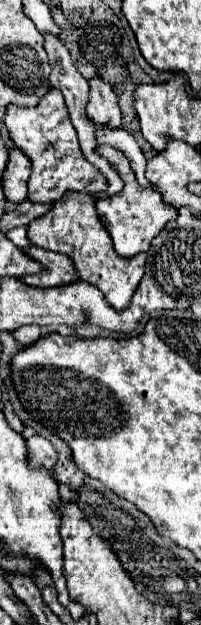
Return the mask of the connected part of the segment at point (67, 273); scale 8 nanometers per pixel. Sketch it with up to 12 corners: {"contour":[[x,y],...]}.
{"contour":[[34,244],[24,252],[44,266],[24,284],[52,288],[78,280],[68,256]]}

